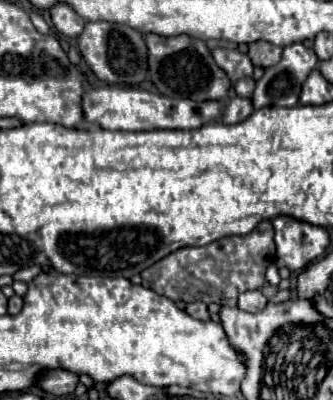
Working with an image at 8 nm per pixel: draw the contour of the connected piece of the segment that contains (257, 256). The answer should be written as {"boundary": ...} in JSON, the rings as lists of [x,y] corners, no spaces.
{"boundary":[[[263,220],[253,232],[247,236],[227,236],[217,242],[199,248],[179,248],[177,252],[165,256],[155,262],[151,268],[141,272],[143,286],[159,292],[173,302],[205,302],[205,304],[221,304],[221,306],[237,306],[237,296],[247,290],[263,288],[265,270],[275,260],[275,242],[273,242],[273,226],[269,220]]]}

